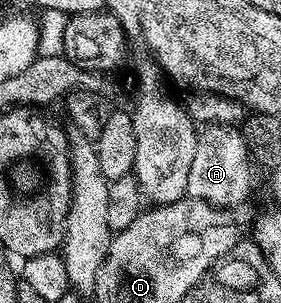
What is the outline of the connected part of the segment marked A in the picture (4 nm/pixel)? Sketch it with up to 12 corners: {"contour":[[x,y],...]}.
{"contour":[[236,125],[197,136],[186,195],[237,208],[249,194],[249,145]]}

